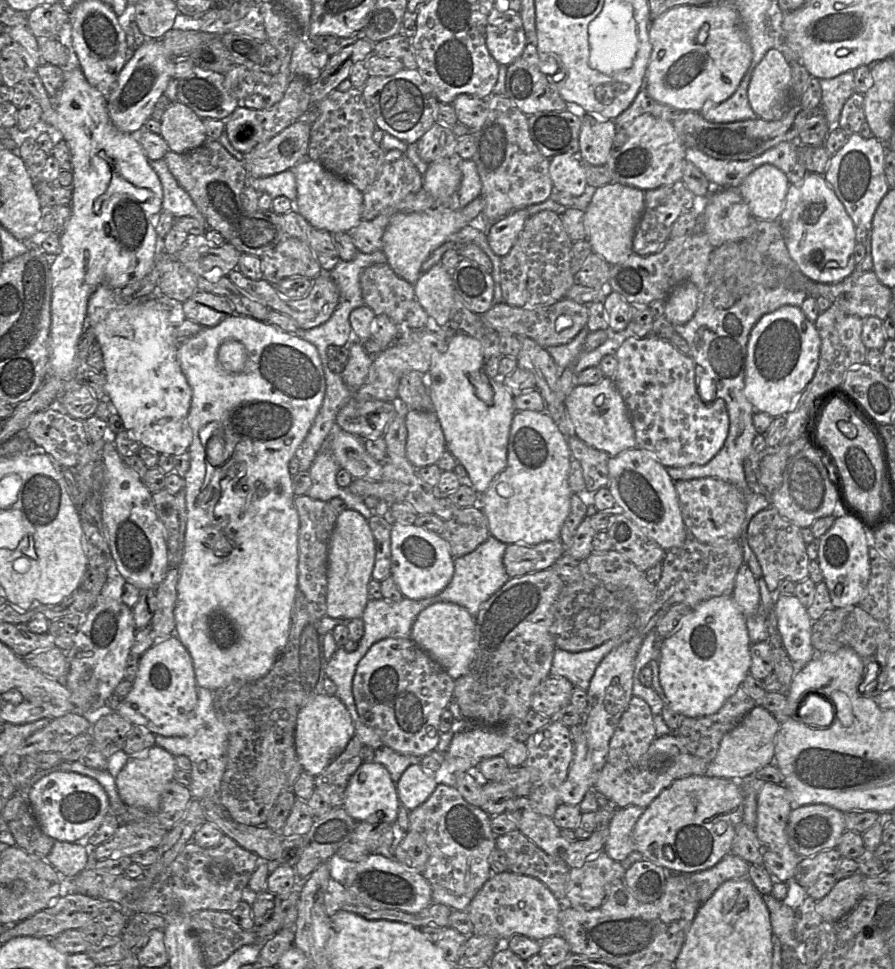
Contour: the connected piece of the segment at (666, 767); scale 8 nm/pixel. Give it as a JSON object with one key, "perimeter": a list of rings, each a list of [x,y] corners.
{"perimeter":[[[675,732],[657,737],[637,765],[627,770],[620,770],[606,762],[598,774],[593,789],[603,794],[616,808],[635,805],[646,809],[659,794],[678,779],[692,775],[704,775],[709,763],[690,754],[683,741]]]}

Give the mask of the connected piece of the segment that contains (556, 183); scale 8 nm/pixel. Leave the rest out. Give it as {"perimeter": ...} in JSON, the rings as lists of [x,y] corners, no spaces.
{"perimeter":[[[560,154],[552,157],[549,174],[556,192],[578,197],[587,189],[585,171],[577,155]]]}

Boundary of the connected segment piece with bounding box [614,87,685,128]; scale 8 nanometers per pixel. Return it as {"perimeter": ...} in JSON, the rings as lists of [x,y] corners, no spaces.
{"perimeter":[[[643,87],[638,92],[631,105],[614,119],[614,121],[618,128],[622,128],[626,127],[635,118],[643,114],[650,114],[661,119],[673,121],[675,117],[682,112],[685,111],[657,102],[649,96],[646,88]]]}

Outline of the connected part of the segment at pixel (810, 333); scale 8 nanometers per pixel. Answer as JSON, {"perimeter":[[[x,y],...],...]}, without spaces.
{"perimeter":[[[785,305],[765,314],[754,325],[747,344],[745,371],[745,396],[755,412],[766,413],[772,418],[793,411],[799,398],[814,377],[819,363],[821,339],[814,323],[806,319],[799,307]]]}

